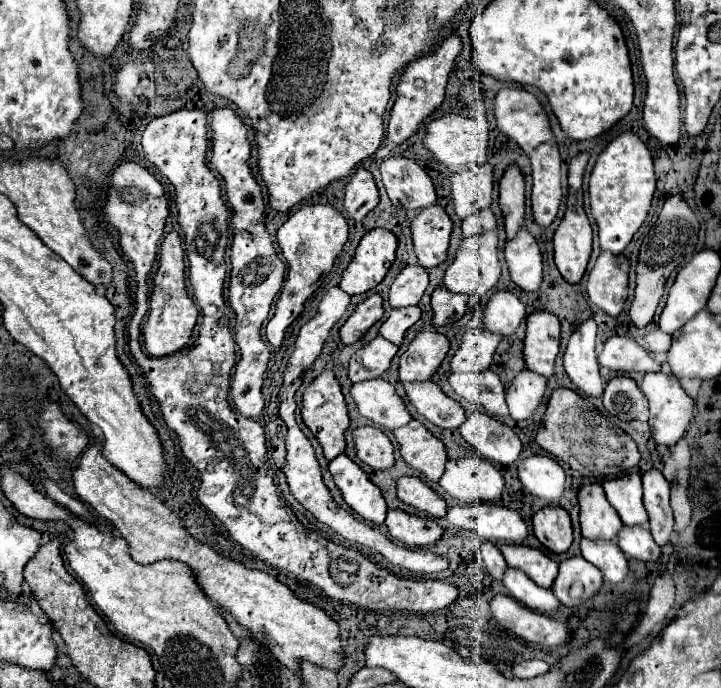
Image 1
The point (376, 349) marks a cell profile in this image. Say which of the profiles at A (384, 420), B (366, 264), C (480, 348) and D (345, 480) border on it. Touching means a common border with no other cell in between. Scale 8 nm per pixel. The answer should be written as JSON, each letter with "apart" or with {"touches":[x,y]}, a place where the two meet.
{"A":{"touches":[367,379]},"B":"apart","C":"apart","D":"apart"}

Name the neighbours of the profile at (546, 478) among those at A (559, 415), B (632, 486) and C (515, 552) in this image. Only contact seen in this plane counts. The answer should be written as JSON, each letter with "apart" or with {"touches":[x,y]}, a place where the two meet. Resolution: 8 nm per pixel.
{"A":{"touches":[553,457]},"B":"apart","C":"apart"}

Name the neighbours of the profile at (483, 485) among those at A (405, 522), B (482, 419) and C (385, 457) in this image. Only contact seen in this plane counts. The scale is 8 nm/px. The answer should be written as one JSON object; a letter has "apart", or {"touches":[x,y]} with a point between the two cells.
{"A":"apart","B":{"touches":[488,459]},"C":"apart"}

